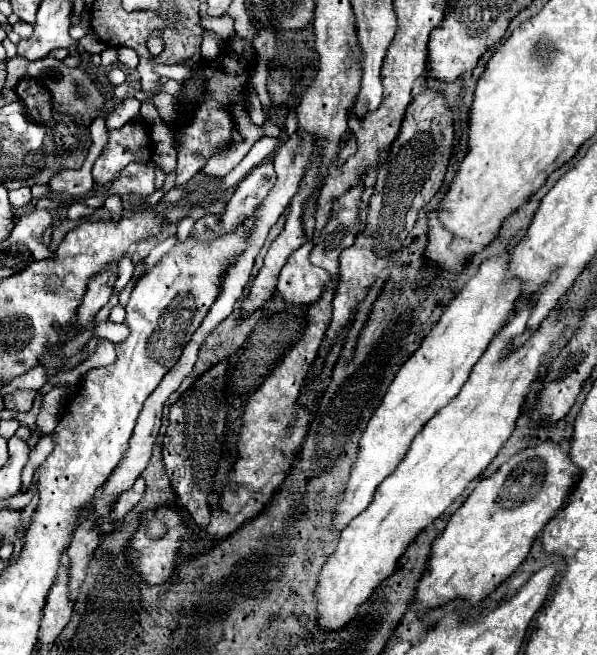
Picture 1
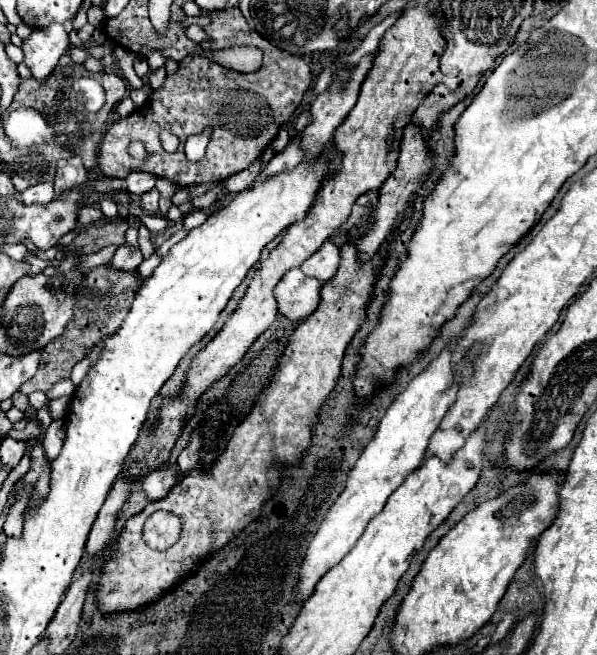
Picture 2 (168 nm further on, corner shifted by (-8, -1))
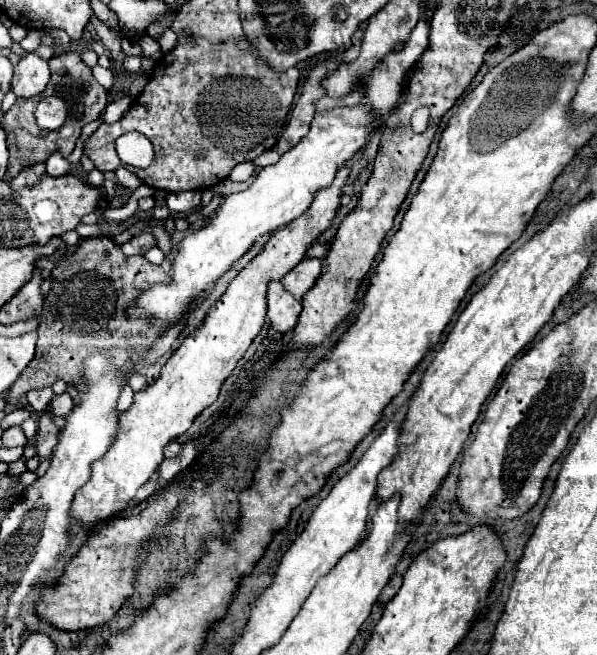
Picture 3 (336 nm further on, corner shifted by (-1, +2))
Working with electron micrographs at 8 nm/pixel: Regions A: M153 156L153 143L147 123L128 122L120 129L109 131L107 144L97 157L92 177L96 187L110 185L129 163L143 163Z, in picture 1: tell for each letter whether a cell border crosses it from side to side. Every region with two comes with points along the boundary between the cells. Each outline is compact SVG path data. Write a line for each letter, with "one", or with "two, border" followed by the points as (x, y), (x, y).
A: one

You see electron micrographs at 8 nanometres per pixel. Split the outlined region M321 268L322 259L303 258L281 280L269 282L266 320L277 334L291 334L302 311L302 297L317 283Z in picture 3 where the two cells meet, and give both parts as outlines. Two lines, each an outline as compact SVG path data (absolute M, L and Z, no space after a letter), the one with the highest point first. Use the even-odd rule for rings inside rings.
M303 258L280 281L285 286L286 291L296 296L296 299L302 300L305 292L309 291L317 283L318 277L321 276L321 268L322 259Z
M272 280L268 284L267 306L267 323L281 336L291 334L302 311L302 300L286 291L280 280Z

